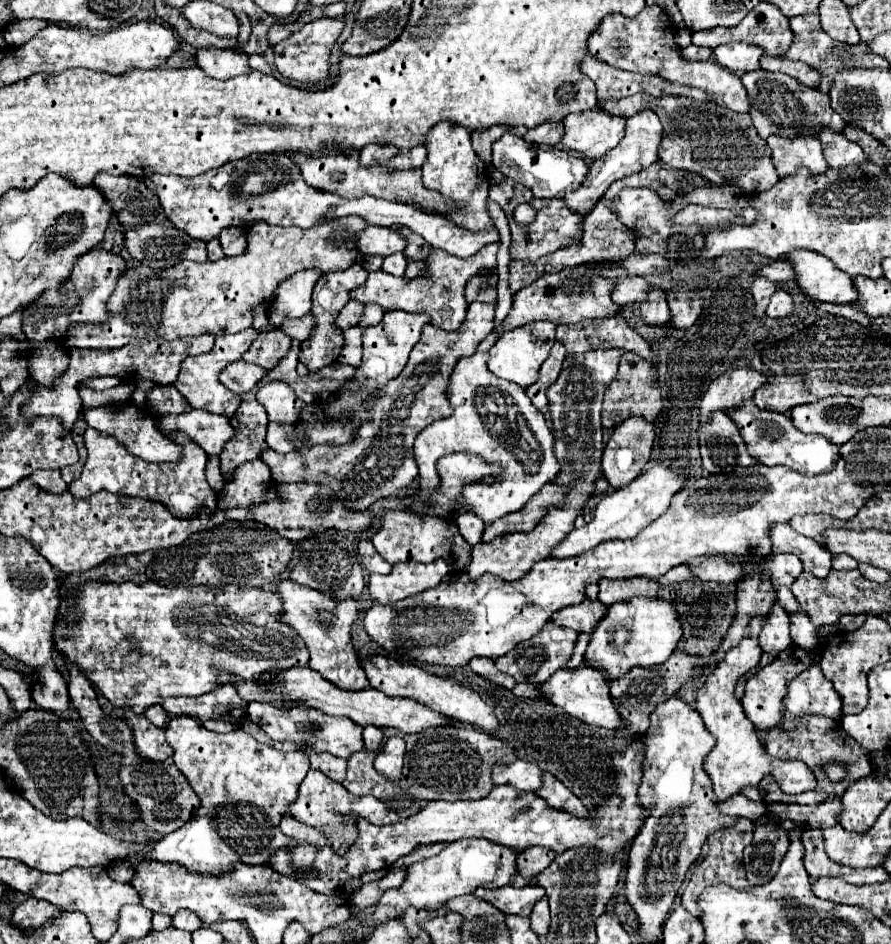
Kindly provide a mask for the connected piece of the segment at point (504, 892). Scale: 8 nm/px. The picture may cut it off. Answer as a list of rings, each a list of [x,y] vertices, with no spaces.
[[[510,885],[506,887],[498,887],[498,889],[484,889],[478,887],[474,891],[474,895],[478,899],[484,899],[488,903],[492,903],[494,907],[498,907],[502,913],[510,915],[530,915],[532,907],[536,905],[536,901],[540,901],[544,897],[542,887],[520,887],[514,889]]]

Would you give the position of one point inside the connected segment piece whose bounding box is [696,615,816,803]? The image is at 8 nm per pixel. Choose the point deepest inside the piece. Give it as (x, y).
(738, 760)

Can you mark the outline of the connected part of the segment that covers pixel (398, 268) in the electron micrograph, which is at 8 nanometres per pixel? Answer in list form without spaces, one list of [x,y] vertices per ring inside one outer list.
[[[396,253],[396,255],[388,255],[388,257],[384,257],[382,271],[390,273],[390,275],[404,275],[404,271],[406,271],[406,257],[404,257],[402,253]]]

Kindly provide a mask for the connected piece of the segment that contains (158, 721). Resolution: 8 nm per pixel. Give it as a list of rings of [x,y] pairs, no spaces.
[[[150,705],[142,715],[144,715],[150,723],[154,723],[154,725],[158,725],[158,727],[166,727],[168,713],[166,713],[160,705]]]

